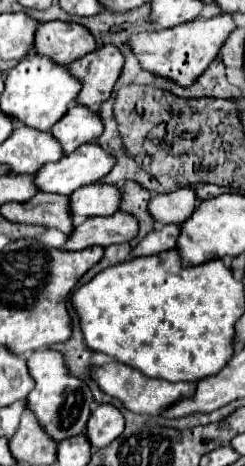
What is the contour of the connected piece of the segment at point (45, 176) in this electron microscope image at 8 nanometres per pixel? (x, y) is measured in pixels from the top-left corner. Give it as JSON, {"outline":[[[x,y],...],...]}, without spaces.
{"outline":[[[96,141],[80,145],[60,163],[48,163],[36,173],[36,185],[42,191],[70,195],[82,185],[96,183],[106,177],[116,165],[116,157],[106,153]]]}

